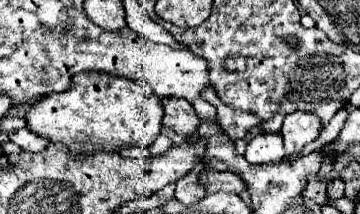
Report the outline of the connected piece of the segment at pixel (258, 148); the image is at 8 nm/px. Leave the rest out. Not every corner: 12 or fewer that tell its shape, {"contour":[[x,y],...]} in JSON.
{"contour":[[252,137],[244,153],[248,163],[282,161],[282,137]]}

